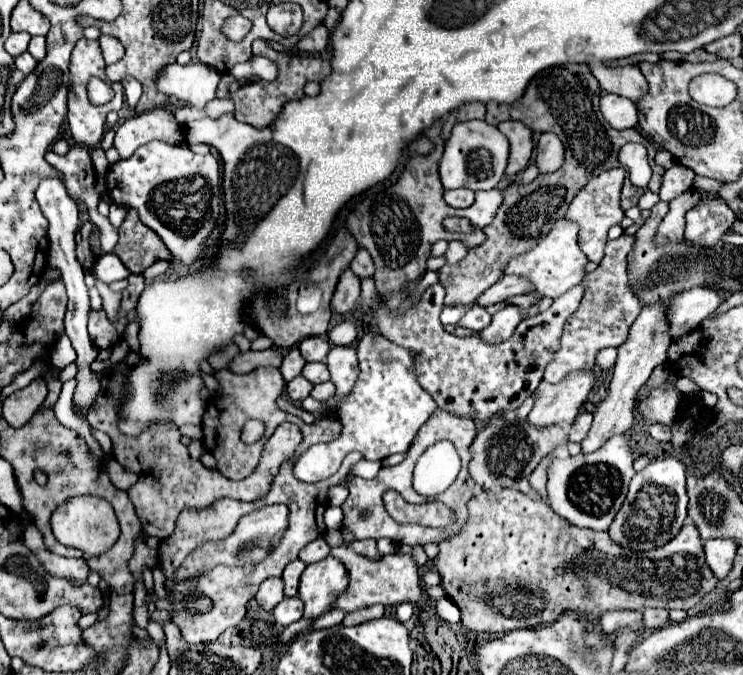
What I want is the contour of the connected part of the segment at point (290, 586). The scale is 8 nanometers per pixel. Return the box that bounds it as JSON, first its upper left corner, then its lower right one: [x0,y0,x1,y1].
[282,560,306,596]

